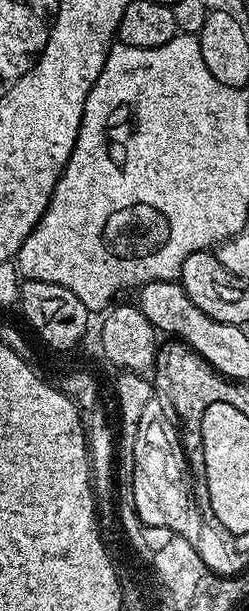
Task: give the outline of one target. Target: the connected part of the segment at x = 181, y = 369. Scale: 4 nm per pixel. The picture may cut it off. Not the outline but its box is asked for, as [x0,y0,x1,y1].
[156,339,231,465]

